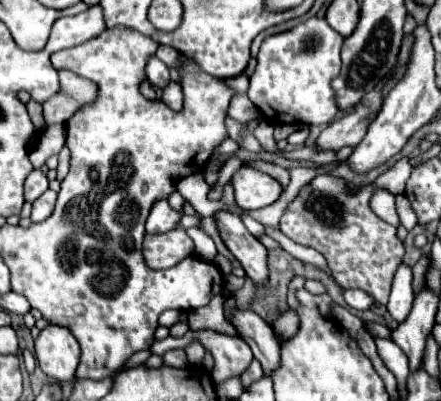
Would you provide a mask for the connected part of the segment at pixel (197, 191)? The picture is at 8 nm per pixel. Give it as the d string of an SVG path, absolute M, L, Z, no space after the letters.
M194 173L182 180L177 184L177 190L182 197L189 202L192 207L203 217L209 217L218 210L230 210L234 214L242 214L242 208L238 208L237 205L228 206L221 202L210 201L206 198L206 185L203 173Z

